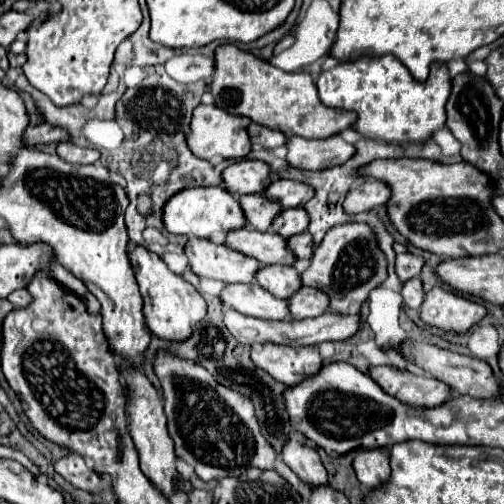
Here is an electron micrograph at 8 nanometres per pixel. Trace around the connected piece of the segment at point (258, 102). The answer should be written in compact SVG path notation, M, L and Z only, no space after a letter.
M221 45L215 51L215 73L209 85L215 105L227 109L233 115L249 117L251 121L277 129L287 137L305 137L305 139L327 139L343 129L353 127L357 113L347 109L329 109L321 105L317 97L317 87L309 73L287 73L275 65L259 59L247 51L241 51L235 45Z

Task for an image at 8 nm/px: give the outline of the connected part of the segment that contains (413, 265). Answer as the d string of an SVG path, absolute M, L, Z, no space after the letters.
M403 253L403 255L397 255L397 263L395 263L395 269L397 269L397 275L399 279L405 283L413 277L417 277L421 273L425 265L425 259L421 255L413 255L413 253Z

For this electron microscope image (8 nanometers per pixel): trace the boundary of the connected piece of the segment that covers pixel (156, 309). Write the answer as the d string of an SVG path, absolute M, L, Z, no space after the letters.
M135 247L135 251L129 255L129 261L133 265L139 291L145 297L145 321L151 333L159 339L175 343L189 339L195 325L207 315L207 303L199 295L199 291L189 281L169 271L163 259L159 259L155 253L149 253L147 249Z

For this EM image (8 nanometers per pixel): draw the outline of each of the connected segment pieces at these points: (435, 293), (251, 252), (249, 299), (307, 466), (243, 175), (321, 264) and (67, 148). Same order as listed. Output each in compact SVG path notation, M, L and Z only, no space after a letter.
M433 287L421 305L421 319L427 325L455 333L463 333L473 327L485 317L485 313L487 311L481 303L475 303L443 287Z
M237 229L227 235L227 245L243 255L255 257L261 265L295 265L297 261L287 247L287 239L277 233Z
M247 283L247 285L227 285L221 293L221 301L231 307L241 311L243 315L249 317L259 317L259 319L271 319L271 321L285 321L291 319L289 313L289 303L285 299L273 297L269 291L265 291L257 283Z
M295 433L289 437L281 453L281 459L309 489L327 485L327 471L319 459L319 453L305 437L301 437L301 433Z
M241 159L223 171L223 181L229 193L263 193L271 183L271 167L265 161Z
M343 223L329 229L325 239L313 251L311 265L301 273L303 285L331 291L331 309L349 313L353 305L367 301L369 293L387 279L387 257L379 249L377 237L369 223Z
M59 143L57 155L69 163L95 163L101 157L101 153L97 149L77 147L73 143Z

